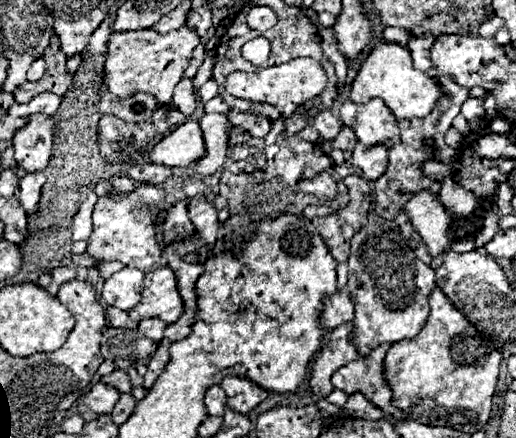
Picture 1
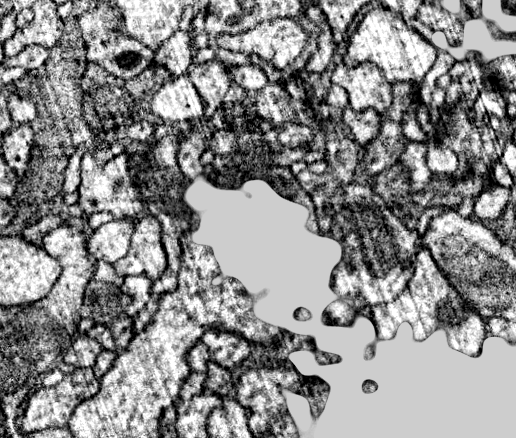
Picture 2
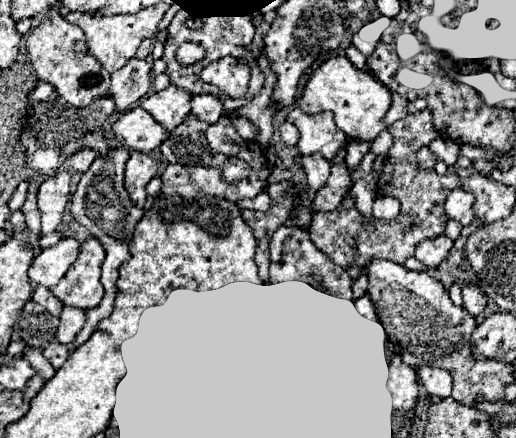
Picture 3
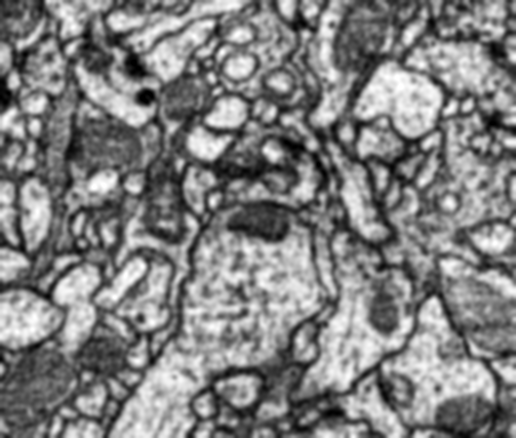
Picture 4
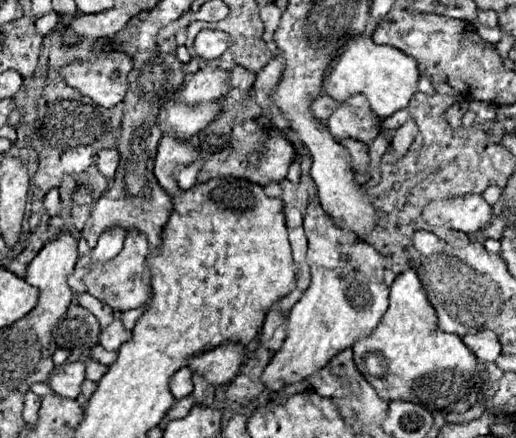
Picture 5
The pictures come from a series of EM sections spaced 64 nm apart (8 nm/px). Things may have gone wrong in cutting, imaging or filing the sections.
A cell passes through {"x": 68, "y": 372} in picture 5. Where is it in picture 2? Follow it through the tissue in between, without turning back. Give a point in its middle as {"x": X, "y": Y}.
{"x": 84, "y": 350}

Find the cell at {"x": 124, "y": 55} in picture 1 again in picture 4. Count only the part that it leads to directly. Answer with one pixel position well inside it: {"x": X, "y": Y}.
{"x": 167, "y": 61}

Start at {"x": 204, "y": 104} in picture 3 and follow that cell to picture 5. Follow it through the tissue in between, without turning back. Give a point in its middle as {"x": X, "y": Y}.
{"x": 242, "y": 79}

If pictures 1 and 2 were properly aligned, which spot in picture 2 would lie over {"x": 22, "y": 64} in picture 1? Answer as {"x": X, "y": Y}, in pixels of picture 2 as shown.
{"x": 11, "y": 15}

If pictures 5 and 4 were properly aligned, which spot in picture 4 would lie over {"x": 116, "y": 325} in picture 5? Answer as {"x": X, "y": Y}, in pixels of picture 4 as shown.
{"x": 142, "y": 346}

